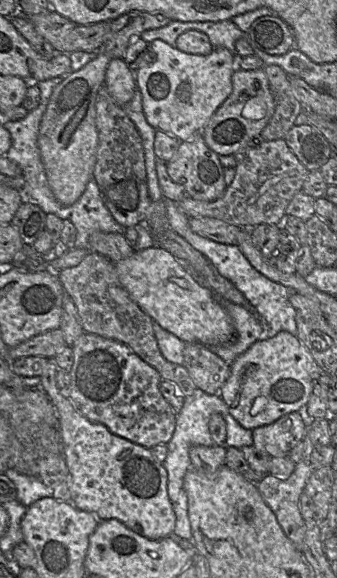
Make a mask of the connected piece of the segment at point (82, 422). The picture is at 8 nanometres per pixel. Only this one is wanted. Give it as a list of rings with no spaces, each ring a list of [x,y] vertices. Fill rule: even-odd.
[[[48,359],[40,376],[40,388],[56,409],[63,443],[63,454],[70,475],[70,502],[78,509],[94,514],[100,521],[117,519],[135,533],[151,540],[169,537],[175,528],[176,515],[167,490],[167,471],[152,455],[150,449],[117,436],[101,423],[82,415],[57,387],[58,367],[54,359]]]

